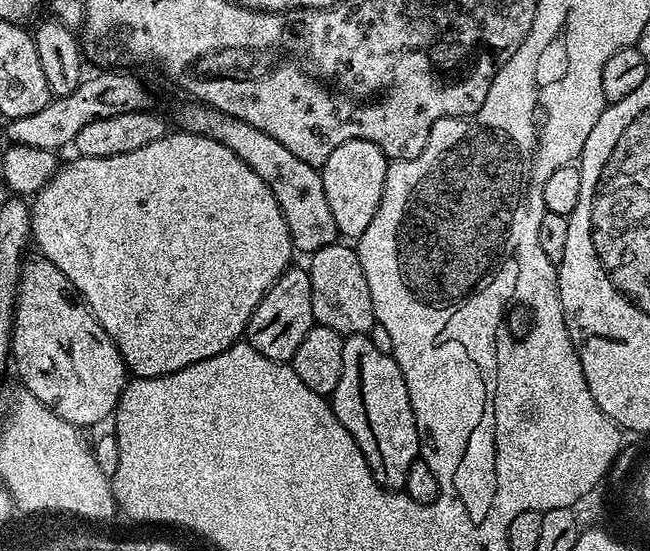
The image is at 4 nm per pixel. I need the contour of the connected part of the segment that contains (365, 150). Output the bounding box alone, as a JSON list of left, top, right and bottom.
[320,140,389,238]

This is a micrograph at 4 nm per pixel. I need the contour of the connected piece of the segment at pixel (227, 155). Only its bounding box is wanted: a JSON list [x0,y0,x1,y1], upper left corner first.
[31,131,294,378]

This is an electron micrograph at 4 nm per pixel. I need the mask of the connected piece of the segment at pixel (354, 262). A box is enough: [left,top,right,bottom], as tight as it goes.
[307,243,377,337]

